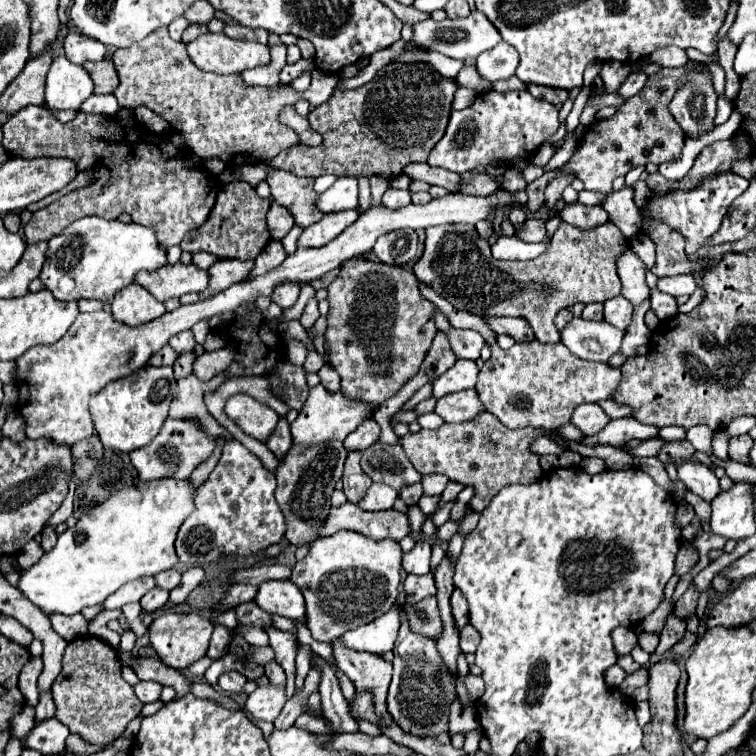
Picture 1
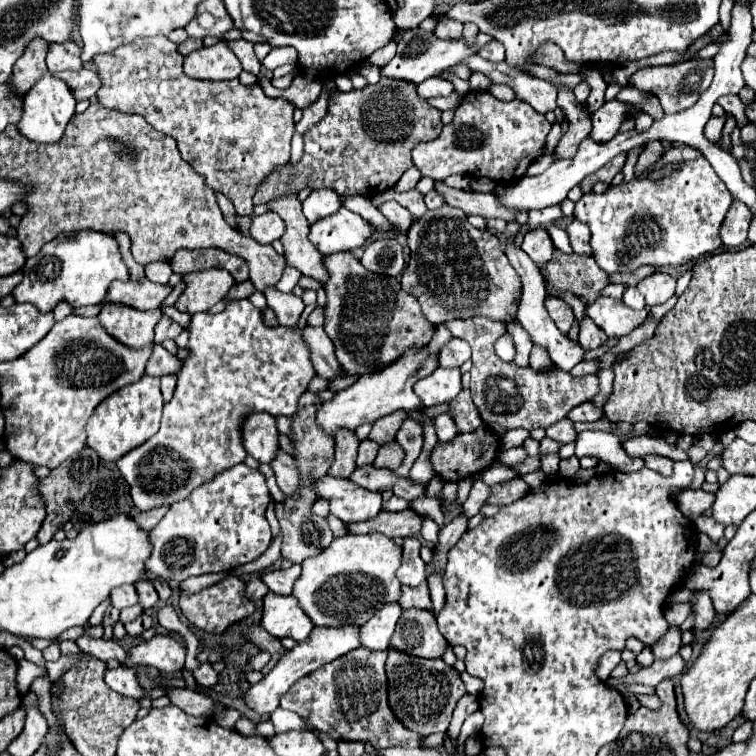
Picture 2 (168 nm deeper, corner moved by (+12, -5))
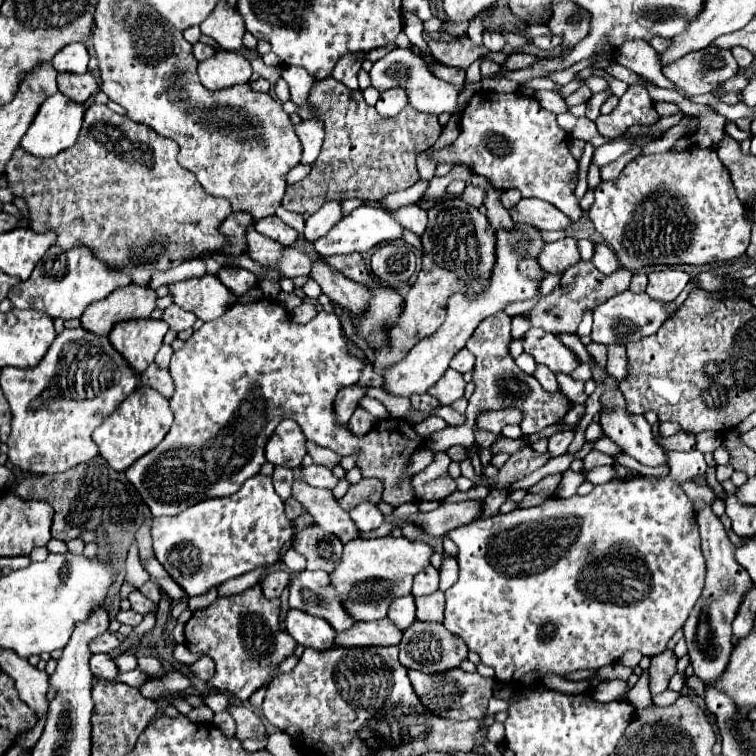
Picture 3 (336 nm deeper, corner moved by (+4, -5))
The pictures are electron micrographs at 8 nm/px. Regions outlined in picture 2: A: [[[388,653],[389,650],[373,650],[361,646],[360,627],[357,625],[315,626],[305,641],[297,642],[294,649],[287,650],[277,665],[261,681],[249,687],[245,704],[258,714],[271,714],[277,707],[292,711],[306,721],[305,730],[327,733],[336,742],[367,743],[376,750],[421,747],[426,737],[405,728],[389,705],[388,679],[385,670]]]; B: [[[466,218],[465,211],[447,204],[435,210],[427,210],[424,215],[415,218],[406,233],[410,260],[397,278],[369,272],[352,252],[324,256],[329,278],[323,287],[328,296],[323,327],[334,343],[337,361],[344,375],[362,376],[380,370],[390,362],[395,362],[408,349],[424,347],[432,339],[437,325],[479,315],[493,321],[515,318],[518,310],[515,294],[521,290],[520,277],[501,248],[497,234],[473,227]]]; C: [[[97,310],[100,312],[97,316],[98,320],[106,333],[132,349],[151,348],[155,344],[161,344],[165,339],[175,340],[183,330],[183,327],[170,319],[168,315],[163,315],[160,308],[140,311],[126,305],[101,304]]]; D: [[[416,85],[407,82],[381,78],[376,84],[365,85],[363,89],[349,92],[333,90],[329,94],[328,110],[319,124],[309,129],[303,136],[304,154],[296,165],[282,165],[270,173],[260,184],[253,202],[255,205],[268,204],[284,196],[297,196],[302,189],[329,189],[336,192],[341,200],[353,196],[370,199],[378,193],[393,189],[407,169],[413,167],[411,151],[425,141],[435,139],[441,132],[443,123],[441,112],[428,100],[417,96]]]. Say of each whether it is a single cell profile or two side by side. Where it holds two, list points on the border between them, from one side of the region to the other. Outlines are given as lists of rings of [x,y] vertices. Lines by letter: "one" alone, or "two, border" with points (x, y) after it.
A: two, border (361, 646), (357, 646), (341, 656), (337, 656), (302, 676), (279, 697), (279, 706)
B: two, border (399, 277), (398, 282), (400, 286), (417, 300), (421, 313), (434, 326)
C: two, border (162, 314), (154, 327), (155, 343)
D: one

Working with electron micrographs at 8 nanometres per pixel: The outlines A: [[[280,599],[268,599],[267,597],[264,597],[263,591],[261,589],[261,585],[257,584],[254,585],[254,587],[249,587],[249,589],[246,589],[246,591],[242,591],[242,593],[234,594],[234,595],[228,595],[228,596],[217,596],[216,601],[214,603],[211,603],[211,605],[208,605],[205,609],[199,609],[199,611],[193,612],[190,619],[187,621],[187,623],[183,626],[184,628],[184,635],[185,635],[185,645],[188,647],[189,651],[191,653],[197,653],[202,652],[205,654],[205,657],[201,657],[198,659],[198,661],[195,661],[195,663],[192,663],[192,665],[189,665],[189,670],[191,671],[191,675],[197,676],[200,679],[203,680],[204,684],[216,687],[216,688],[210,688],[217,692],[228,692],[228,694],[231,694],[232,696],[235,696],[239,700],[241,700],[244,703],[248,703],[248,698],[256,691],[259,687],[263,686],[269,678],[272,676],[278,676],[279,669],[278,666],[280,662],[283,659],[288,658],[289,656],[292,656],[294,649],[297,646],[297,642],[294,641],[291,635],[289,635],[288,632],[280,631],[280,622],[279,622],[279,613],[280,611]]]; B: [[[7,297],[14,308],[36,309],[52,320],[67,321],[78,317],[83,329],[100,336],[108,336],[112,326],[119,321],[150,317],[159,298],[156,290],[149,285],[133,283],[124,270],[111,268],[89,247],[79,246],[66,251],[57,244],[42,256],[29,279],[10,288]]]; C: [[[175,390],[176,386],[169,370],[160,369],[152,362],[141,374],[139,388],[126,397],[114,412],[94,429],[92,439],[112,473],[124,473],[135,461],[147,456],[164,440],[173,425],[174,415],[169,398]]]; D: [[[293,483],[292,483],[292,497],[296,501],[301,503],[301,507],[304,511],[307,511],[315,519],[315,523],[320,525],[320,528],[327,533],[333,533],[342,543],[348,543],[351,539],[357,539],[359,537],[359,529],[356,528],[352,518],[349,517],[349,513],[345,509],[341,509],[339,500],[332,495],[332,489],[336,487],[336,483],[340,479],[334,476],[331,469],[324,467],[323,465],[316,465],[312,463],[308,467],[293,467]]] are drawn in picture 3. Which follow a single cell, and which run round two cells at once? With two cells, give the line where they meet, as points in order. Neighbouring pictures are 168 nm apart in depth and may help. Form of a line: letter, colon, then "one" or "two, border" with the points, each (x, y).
A: two, border (205, 656), (207, 655), (215, 666), (214, 676), (205, 683)
B: two, border (132, 283), (119, 286), (104, 298), (91, 303), (81, 313), (80, 318)
C: two, border (139, 387), (148, 385), (168, 398)
D: two, border (303, 467), (301, 475), (309, 484), (330, 490)

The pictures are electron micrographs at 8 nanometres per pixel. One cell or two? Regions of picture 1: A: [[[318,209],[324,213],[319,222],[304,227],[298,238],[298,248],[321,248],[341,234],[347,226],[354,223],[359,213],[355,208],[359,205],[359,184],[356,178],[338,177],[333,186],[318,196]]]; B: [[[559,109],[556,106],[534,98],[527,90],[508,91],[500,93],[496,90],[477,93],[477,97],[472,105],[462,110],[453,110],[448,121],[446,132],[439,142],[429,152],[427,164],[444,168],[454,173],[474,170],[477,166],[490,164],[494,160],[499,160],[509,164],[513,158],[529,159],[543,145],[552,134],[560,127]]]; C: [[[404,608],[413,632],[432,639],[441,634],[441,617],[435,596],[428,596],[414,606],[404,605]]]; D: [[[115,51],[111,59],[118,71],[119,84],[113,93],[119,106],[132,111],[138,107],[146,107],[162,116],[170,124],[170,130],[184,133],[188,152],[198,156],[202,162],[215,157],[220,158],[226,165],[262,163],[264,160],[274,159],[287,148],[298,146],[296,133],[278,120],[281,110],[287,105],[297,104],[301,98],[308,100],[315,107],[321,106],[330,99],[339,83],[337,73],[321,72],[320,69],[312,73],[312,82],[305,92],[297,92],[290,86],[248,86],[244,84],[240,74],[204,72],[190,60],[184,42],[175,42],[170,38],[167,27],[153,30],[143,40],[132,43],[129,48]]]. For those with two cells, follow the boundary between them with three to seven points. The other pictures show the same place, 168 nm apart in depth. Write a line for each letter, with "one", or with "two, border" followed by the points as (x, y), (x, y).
A: two, border (354, 209), (350, 208), (324, 213)
B: one
C: one
D: one

